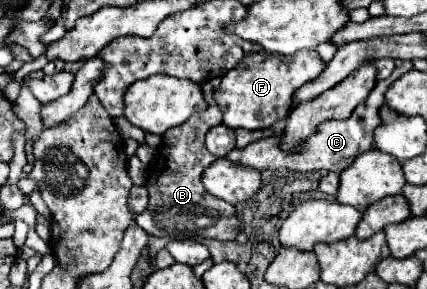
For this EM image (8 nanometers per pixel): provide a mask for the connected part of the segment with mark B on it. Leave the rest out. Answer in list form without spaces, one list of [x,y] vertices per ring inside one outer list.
[[[204,83],[204,97],[208,97],[208,109],[204,113],[194,113],[184,125],[178,125],[164,133],[164,145],[160,147],[158,165],[148,177],[150,203],[144,213],[136,217],[136,223],[150,235],[170,237],[170,239],[220,239],[234,241],[242,229],[242,223],[236,215],[236,209],[210,193],[206,193],[200,175],[214,161],[204,145],[206,133],[222,123],[222,113],[212,99],[212,85]]]

